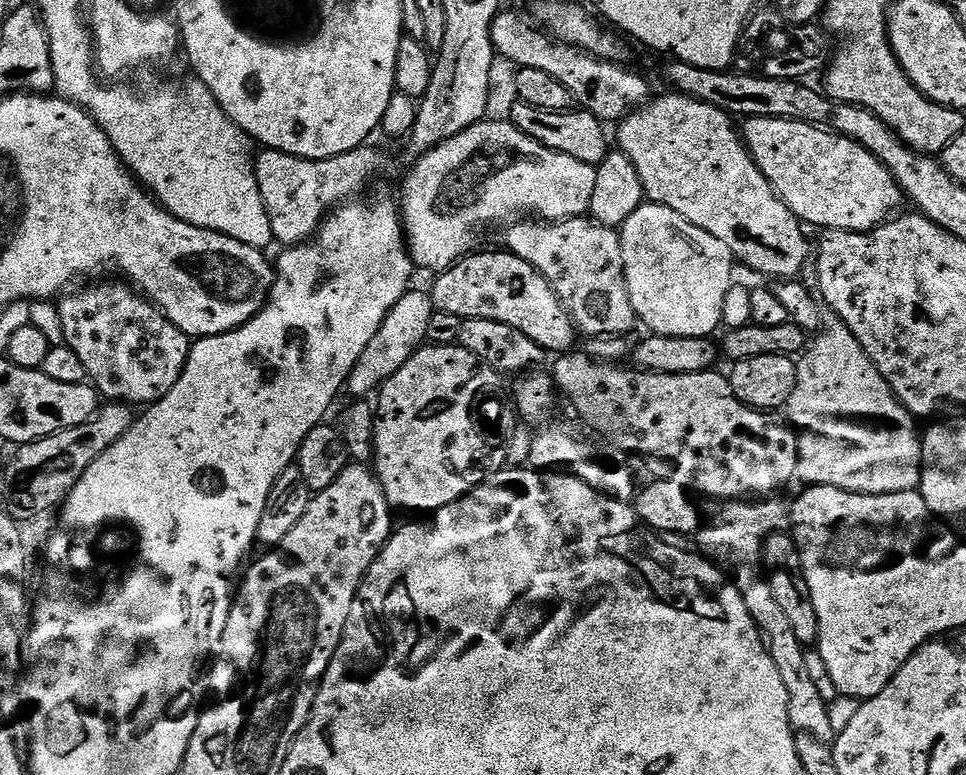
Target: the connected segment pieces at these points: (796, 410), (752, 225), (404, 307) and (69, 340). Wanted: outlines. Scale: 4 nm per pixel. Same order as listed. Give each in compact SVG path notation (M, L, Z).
M835 318L825 319L820 331L815 333L813 340L816 341L813 344L811 341L805 347L799 359L796 360L794 394L790 394L786 405L786 419L795 428L796 441L798 442L796 480L799 483L802 482L801 485L804 486L811 486L813 484L817 484L818 486L834 486L838 490L857 492L858 494L898 494L899 492L917 491L920 487L920 442L922 439L918 428L916 432L917 421L905 410L900 399L890 390L886 378L882 378L878 366L874 366L874 362L870 362L866 350L862 350L862 346L858 342L858 338L854 338L854 334L850 334L850 330L841 320Z
M671 94L649 99L639 108L619 121L619 151L629 156L638 170L638 178L644 187L644 195L651 203L661 204L674 214L682 214L686 222L694 222L706 234L714 234L752 272L760 276L772 276L773 281L799 277L804 263L810 260L810 244L804 237L805 225L782 202L782 198L770 186L768 179L758 170L748 145L734 125L733 117L701 100L689 96Z
M409 290L386 314L378 334L370 338L370 346L362 354L362 358L357 362L356 369L348 376L346 392L352 398L368 398L384 385L394 373L402 370L406 362L428 338L428 323L432 317L434 309L432 297L427 291L416 292Z
M92 282L89 283L92 284L89 288L84 288L81 292L69 291L59 297L63 343L70 350L74 350L74 354L78 354L82 366L86 366L88 371L88 380L105 401L123 402L129 406L154 404L178 382L188 361L190 338L185 332L178 330L178 326L174 326L174 322L170 322L170 318L166 318L164 313L137 289L124 282L100 283L104 282Z

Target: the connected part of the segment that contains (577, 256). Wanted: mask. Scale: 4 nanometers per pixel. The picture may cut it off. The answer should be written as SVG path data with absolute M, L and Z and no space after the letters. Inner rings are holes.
M584 216L555 222L524 218L512 226L504 236L507 251L530 262L534 270L544 275L585 337L624 338L632 327L637 327L636 311L626 286L622 242L617 229L607 228Z

